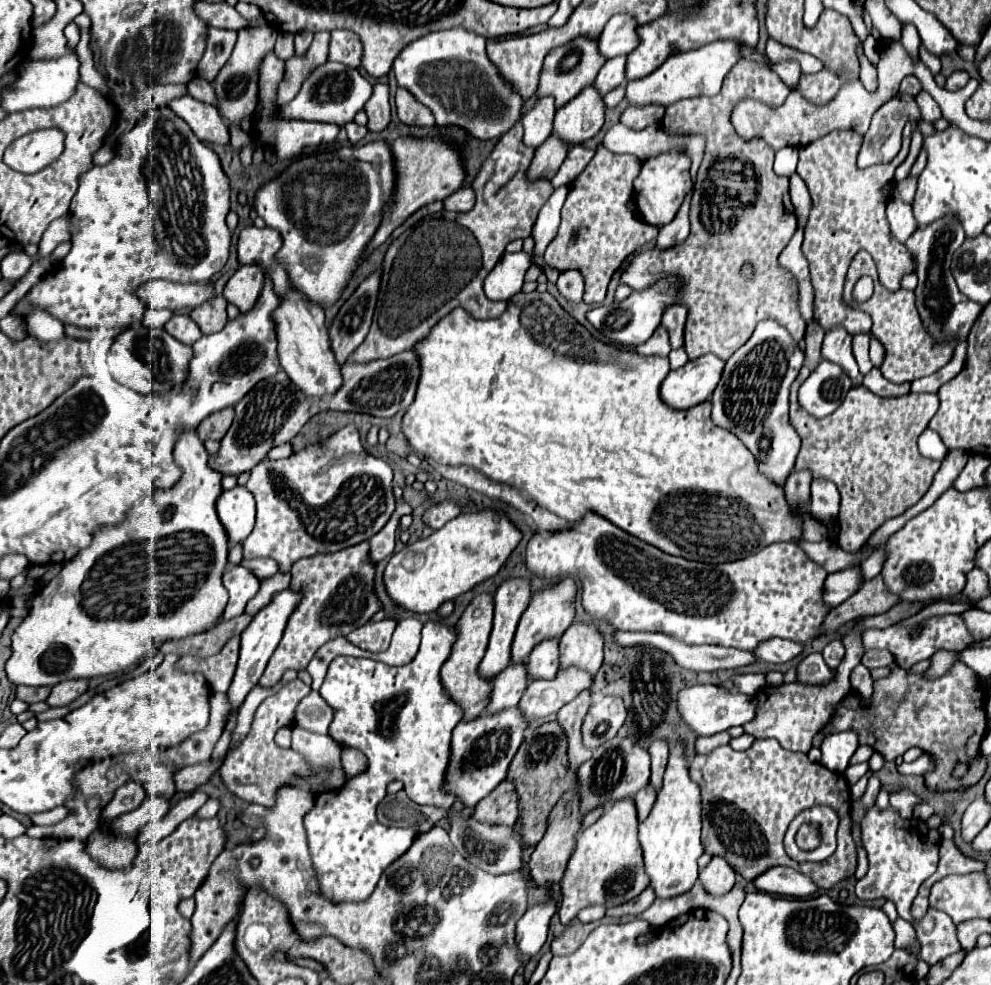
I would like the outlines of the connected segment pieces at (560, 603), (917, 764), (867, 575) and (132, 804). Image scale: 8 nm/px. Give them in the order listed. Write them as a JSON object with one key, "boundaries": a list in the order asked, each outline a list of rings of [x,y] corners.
{"boundaries":[[[[565,579],[555,587],[549,587],[541,593],[535,593],[527,611],[521,615],[513,645],[511,645],[511,665],[523,663],[523,659],[533,651],[533,647],[547,639],[559,639],[563,631],[573,623],[575,615],[575,583],[573,579]]],[[[922,753],[918,759],[911,763],[903,762],[897,767],[898,771],[904,775],[920,775],[934,769],[934,763],[926,753]]],[[[883,549],[877,551],[877,553],[873,553],[869,559],[865,559],[865,561],[861,563],[861,575],[863,575],[863,581],[873,579],[873,577],[879,575],[879,571],[881,571],[881,559],[885,559]]],[[[129,781],[125,787],[117,789],[117,795],[113,797],[113,801],[101,811],[99,821],[109,821],[109,819],[115,819],[123,813],[129,813],[129,811],[137,809],[143,799],[145,799],[143,785],[137,781]]]]}

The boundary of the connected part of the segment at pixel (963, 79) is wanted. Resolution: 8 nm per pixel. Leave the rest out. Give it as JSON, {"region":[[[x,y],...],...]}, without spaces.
{"region":[[[953,71],[953,73],[947,77],[945,89],[947,89],[947,91],[957,91],[957,89],[965,87],[965,83],[967,83],[967,81],[969,81],[967,71]]]}

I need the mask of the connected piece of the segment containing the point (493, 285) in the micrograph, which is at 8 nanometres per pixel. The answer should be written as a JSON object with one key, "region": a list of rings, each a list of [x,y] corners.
{"region":[[[535,245],[531,253],[525,251],[505,253],[485,279],[485,293],[495,301],[507,301],[511,295],[521,291],[525,271],[533,265],[535,259],[543,257],[543,253],[545,247],[541,245]]]}

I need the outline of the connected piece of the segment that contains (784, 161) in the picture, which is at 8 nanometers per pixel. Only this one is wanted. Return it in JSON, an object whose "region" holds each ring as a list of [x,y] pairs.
{"region":[[[795,147],[779,149],[773,164],[775,173],[789,177],[791,173],[795,173],[795,167],[797,167],[797,149]]]}

